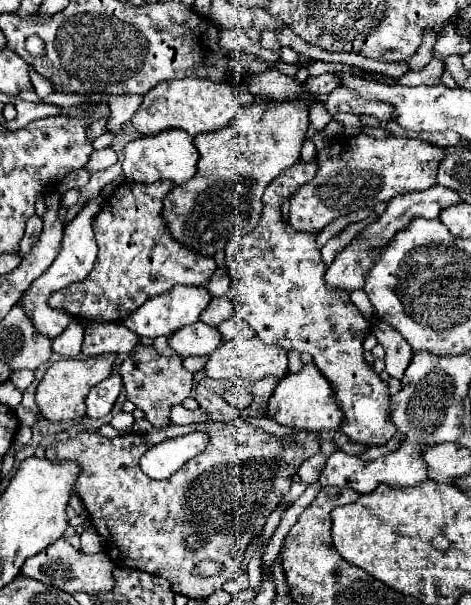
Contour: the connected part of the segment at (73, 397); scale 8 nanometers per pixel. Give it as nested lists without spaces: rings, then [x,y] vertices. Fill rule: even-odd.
[[[99,354],[95,358],[85,358],[85,360],[71,358],[71,360],[53,362],[37,388],[37,404],[41,408],[41,416],[51,422],[83,418],[85,416],[85,398],[87,398],[89,390],[113,374],[115,360],[117,360],[117,354]]]

